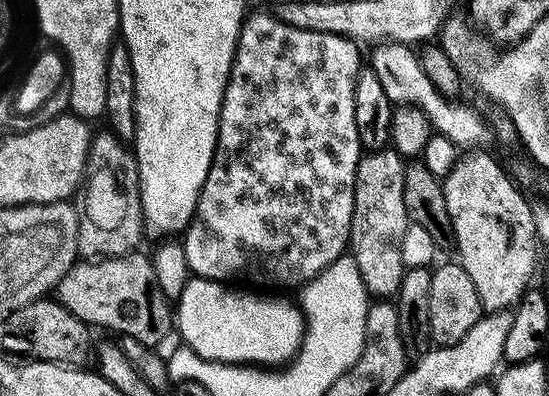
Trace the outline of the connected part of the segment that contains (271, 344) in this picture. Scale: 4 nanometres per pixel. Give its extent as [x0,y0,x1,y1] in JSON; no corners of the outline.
[174,277,304,368]

